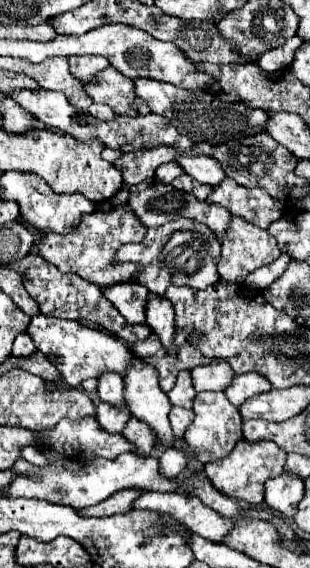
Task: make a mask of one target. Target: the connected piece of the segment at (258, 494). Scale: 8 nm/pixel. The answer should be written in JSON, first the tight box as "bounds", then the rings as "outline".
{"bounds":[204,438,286,504],"outline":[[[242,438],[226,458],[208,462],[204,472],[218,492],[236,500],[244,500],[248,504],[260,504],[264,500],[264,482],[272,476],[278,476],[278,472],[284,470],[284,464],[286,464],[286,452],[274,442],[270,440],[248,442]]]}

